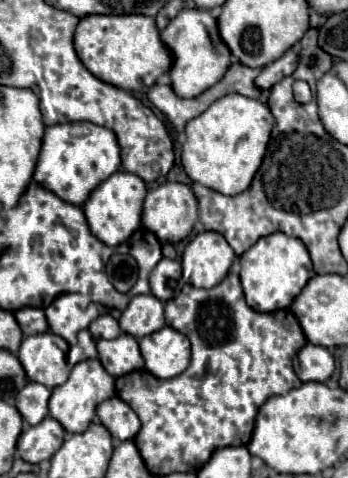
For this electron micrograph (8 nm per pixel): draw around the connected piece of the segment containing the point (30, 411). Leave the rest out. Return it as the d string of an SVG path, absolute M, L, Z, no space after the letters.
M30 381L16 395L16 409L30 425L36 425L40 423L40 419L48 415L48 399L50 399L50 389Z

